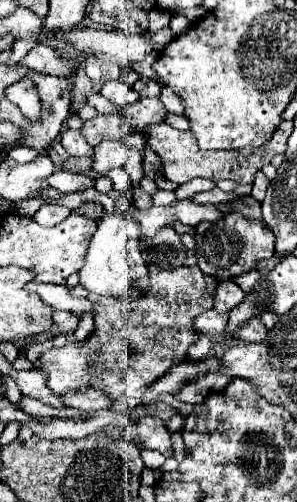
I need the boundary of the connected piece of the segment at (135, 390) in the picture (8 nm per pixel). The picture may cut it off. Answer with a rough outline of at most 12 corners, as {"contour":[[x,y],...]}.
{"contour":[[148,265],[144,297],[90,293],[92,387],[114,411],[186,359],[216,279]]}

